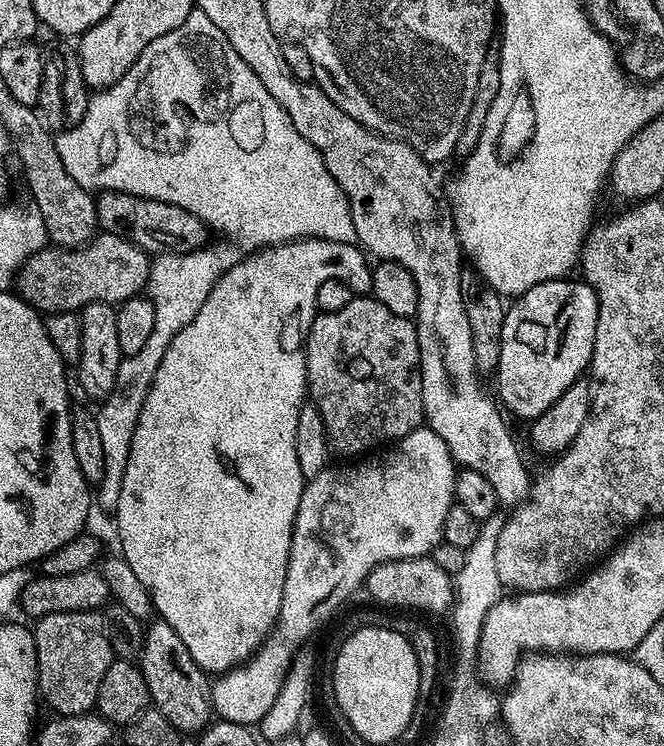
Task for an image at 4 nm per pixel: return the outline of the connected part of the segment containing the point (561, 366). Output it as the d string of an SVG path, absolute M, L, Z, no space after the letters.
M580 278L572 279L542 282L515 297L504 313L500 357L494 369L495 391L498 393L499 403L509 413L512 411L514 415L521 416L525 422L537 420L543 412L550 410L550 406L554 406L554 402L558 402L558 398L562 398L566 390L570 390L573 382L589 371L592 363L594 330L598 326L598 298L592 285L585 284Z

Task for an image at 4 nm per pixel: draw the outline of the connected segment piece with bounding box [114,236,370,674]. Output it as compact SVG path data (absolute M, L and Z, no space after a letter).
M316 236L265 246L248 255L252 256L238 261L229 272L219 273L206 302L202 302L202 310L198 310L191 322L178 330L166 354L162 354L158 374L154 374L154 382L146 394L146 402L142 402L142 414L138 414L134 438L130 438L130 458L126 458L126 474L122 474L122 494L118 494L118 506L114 513L116 532L120 535L119 551L130 570L134 570L138 582L146 586L155 615L174 626L178 638L186 642L190 658L194 658L200 669L209 674L229 672L249 660L272 631L282 610L282 590L286 586L294 518L298 514L298 502L306 483L302 470L298 470L294 430L298 430L298 414L306 403L308 371L304 354L308 331L318 315L318 286L322 286L322 282L327 280L341 280L352 287L353 293L360 294L360 286L364 286L366 280L362 268L370 263L369 257L359 247L346 242L319 240Z

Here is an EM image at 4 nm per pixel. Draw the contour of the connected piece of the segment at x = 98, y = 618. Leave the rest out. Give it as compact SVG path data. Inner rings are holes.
M96 610L50 614L35 621L34 631L38 692L43 703L45 700L51 711L61 716L93 711L98 686L102 686L102 678L114 659L103 615Z

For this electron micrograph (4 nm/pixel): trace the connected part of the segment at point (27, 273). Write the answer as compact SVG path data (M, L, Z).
M101 231L82 248L46 246L34 253L16 273L14 288L20 299L41 314L79 313L90 302L115 306L126 298L141 295L147 289L151 269L149 253L118 234Z

